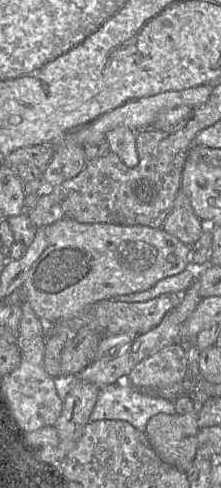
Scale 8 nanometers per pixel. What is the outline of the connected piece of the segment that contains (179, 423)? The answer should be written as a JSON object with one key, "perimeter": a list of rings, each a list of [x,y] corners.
{"perimeter":[[[198,409],[180,415],[158,413],[147,422],[145,435],[159,458],[186,472],[197,451]]]}

